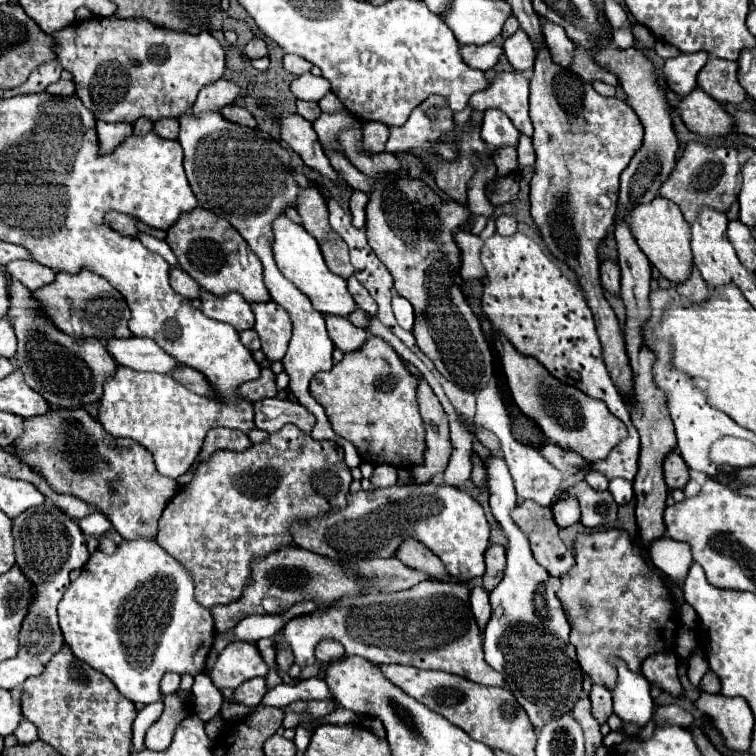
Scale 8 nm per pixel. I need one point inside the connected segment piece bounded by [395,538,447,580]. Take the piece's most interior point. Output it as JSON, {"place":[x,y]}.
{"place":[411,552]}

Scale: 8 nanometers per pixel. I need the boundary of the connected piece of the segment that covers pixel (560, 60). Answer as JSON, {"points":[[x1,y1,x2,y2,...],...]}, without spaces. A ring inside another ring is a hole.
{"points":[[545,22,543,24,543,36,547,42,547,48,551,52,551,58,555,64,569,68,573,62,573,52,575,52,575,44,567,38,567,34,563,32,563,28,559,28,557,24]]}

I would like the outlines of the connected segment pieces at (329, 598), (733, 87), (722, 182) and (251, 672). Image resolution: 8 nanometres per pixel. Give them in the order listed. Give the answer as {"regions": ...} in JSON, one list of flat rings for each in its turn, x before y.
{"regions":[[[285,546,285,548,271,552,265,558,255,558,251,564,251,584,243,588,243,596,231,604,211,608,211,616,215,622,215,630,225,632,225,630,231,630,237,622,241,622,243,616,267,614,261,604,263,598,277,598,279,600,277,612,281,614,301,600,313,600,317,604,321,602,319,606,331,606,343,596,357,596,357,594,365,594,365,588,361,586,359,580,349,578,339,564,315,552,309,552,297,546]],[[711,58,697,76,697,86,719,102,739,104,747,98,747,92,737,80,737,62]],[[689,142,683,156,677,160,673,174,667,178,659,194,665,200,675,202,681,208,687,222,695,222,701,208,713,208,725,214,737,200,737,176,741,172,741,164,737,156,739,152,735,148,727,148,727,146,709,148,699,142]],[[233,642,219,654,211,672,211,680,217,688,237,688,251,678,265,678,269,666,261,658,253,642]]]}

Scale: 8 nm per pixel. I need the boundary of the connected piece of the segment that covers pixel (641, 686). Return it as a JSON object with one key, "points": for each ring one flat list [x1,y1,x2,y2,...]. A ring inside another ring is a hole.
{"points":[[613,660,613,664,619,674,617,686,611,692,615,714,625,724,637,724,643,728,653,716,653,698,649,694,651,686,641,674,631,672,623,660]]}

